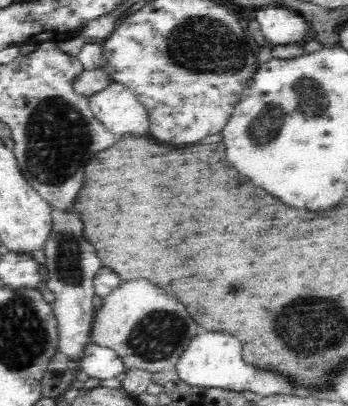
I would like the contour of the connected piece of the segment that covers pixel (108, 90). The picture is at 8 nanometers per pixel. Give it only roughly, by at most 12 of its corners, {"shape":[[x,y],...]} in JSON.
{"shape":[[112,81],[89,106],[117,141],[149,129],[148,110]]}

